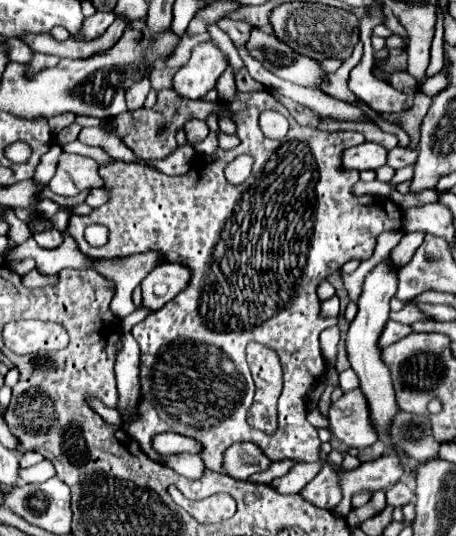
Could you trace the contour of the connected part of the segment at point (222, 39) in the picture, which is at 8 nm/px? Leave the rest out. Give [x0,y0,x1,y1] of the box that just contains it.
[207,22,243,70]

